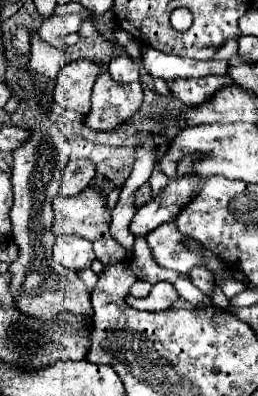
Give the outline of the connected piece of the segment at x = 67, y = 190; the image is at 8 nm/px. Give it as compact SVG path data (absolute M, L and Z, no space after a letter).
M90 161L68 163L64 173L62 173L60 195L62 197L72 197L72 195L80 193L80 189L88 187L94 177L96 177L96 167Z

